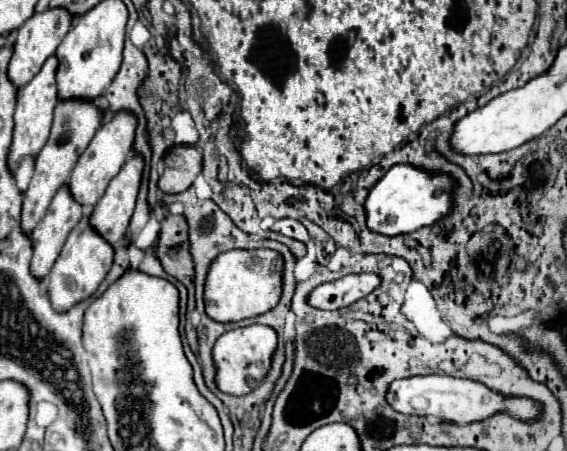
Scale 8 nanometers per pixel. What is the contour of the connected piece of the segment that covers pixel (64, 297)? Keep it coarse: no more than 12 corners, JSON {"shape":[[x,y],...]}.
{"shape":[[85,215],[47,275],[53,309],[95,293],[113,245]]}

